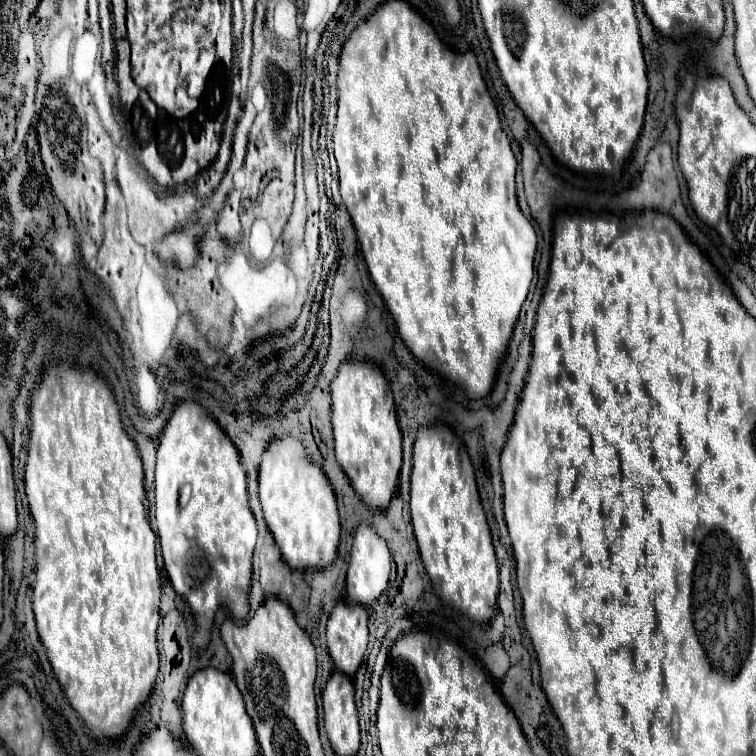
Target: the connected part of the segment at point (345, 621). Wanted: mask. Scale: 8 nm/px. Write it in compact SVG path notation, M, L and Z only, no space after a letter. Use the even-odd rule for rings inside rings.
M338 601L326 623L328 653L338 671L354 677L368 645L368 609Z

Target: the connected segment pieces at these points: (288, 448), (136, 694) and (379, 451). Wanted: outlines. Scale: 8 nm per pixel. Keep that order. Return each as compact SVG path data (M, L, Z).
M294 437L274 439L260 465L260 505L264 521L292 569L324 569L336 559L340 519L334 491L326 475L310 461L302 443Z
M50 367L44 371L42 379L38 381L36 389L32 391L30 399L30 447L28 447L28 459L26 459L26 495L30 503L30 513L34 517L36 525L36 579L32 587L32 609L36 617L36 629L40 643L48 655L48 661L52 665L52 671L60 683L60 689L72 709L76 711L78 719L88 729L90 737L100 743L104 739L118 741L130 721L138 715L138 711L146 705L148 697L154 691L154 681L158 675L158 647L156 647L156 627L160 619L160 575L156 569L156 535L150 529L148 523L148 501L144 491L144 469L142 459L138 455L136 443L130 441L126 435L120 411L116 405L116 399L112 395L112 389L106 385L102 377L98 377L94 371L80 371L76 367Z
M342 363L332 381L332 427L334 453L348 475L356 495L374 509L386 509L398 487L402 467L402 435L396 419L392 391L374 363Z

